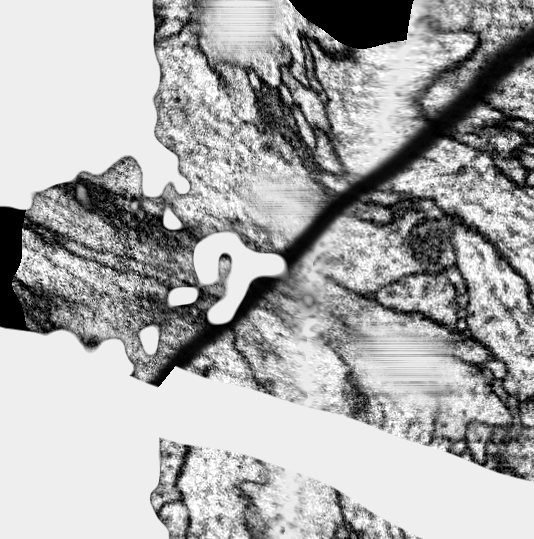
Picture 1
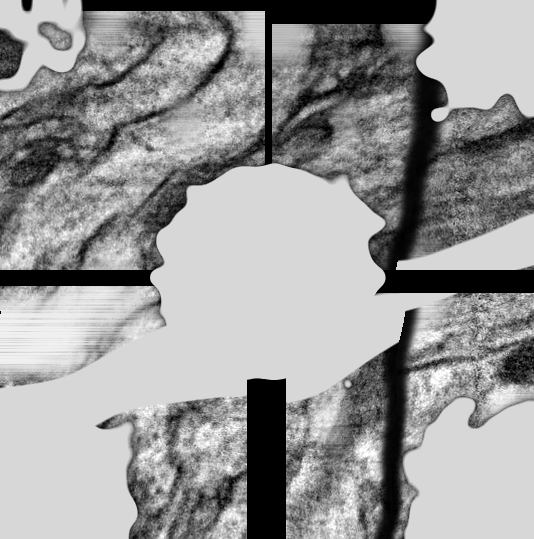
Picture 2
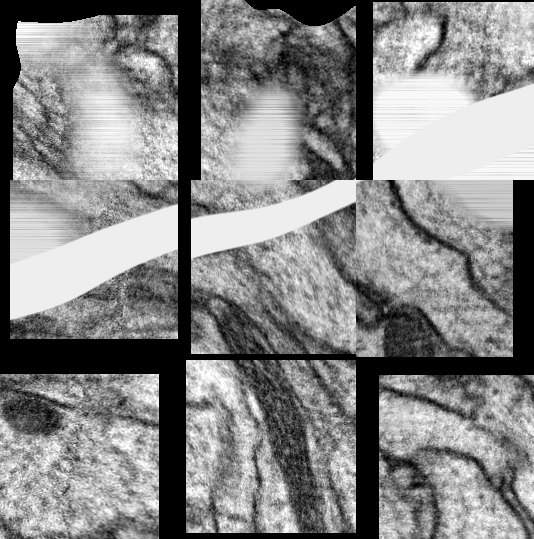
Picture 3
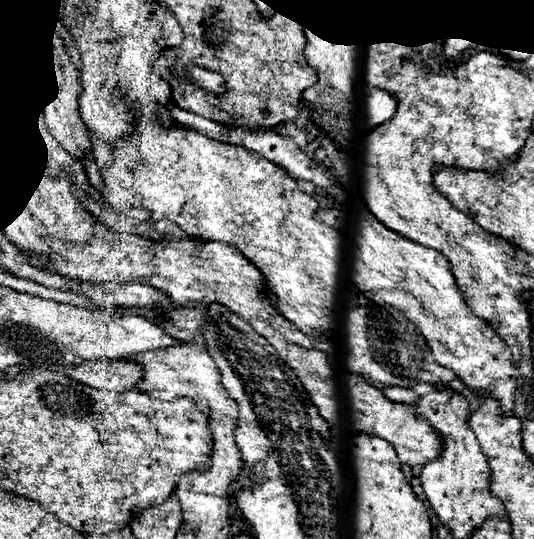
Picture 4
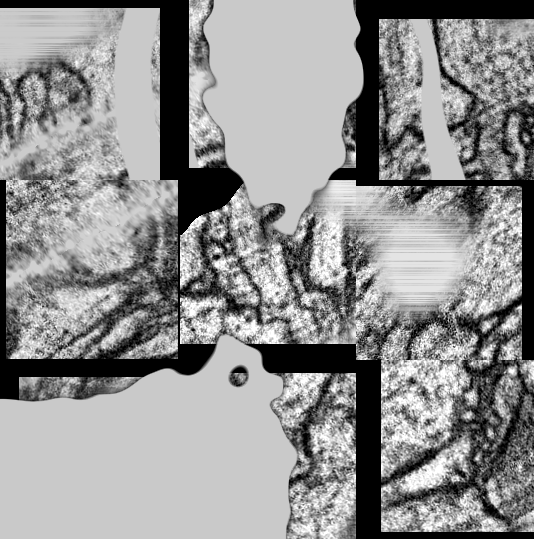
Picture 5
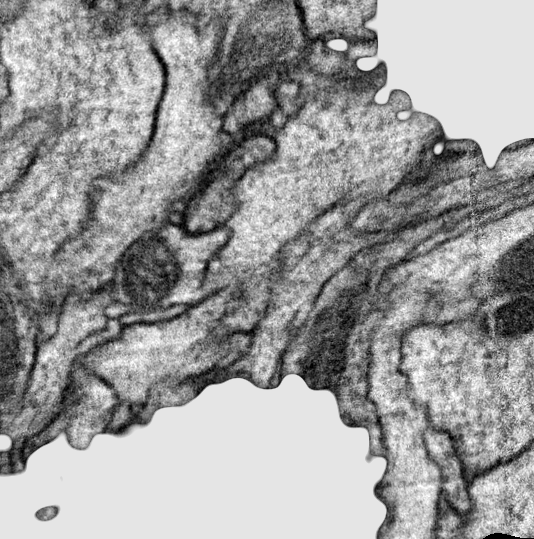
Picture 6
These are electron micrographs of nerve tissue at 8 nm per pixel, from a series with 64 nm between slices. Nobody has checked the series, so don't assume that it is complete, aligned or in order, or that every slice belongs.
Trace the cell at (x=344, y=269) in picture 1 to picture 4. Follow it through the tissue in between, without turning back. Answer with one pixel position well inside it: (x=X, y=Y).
(x=382, y=345)

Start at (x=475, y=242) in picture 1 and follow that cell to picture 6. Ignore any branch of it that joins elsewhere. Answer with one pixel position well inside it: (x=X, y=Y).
(x=75, y=435)

